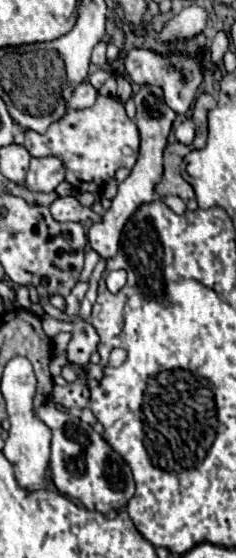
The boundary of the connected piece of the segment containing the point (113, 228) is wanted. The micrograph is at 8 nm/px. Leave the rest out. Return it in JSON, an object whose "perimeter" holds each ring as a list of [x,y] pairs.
{"perimeter":[[[141,86],[139,92],[133,96],[137,106],[137,128],[141,134],[141,146],[139,146],[139,158],[133,166],[131,174],[119,184],[119,192],[113,198],[111,208],[103,214],[103,220],[99,224],[93,224],[87,232],[87,240],[93,250],[97,250],[103,258],[111,258],[117,254],[119,248],[119,236],[125,226],[125,222],[135,214],[135,210],[143,204],[149,204],[155,198],[155,184],[161,180],[163,174],[163,150],[167,146],[167,136],[171,132],[175,112],[163,104],[163,92],[155,86]]]}

